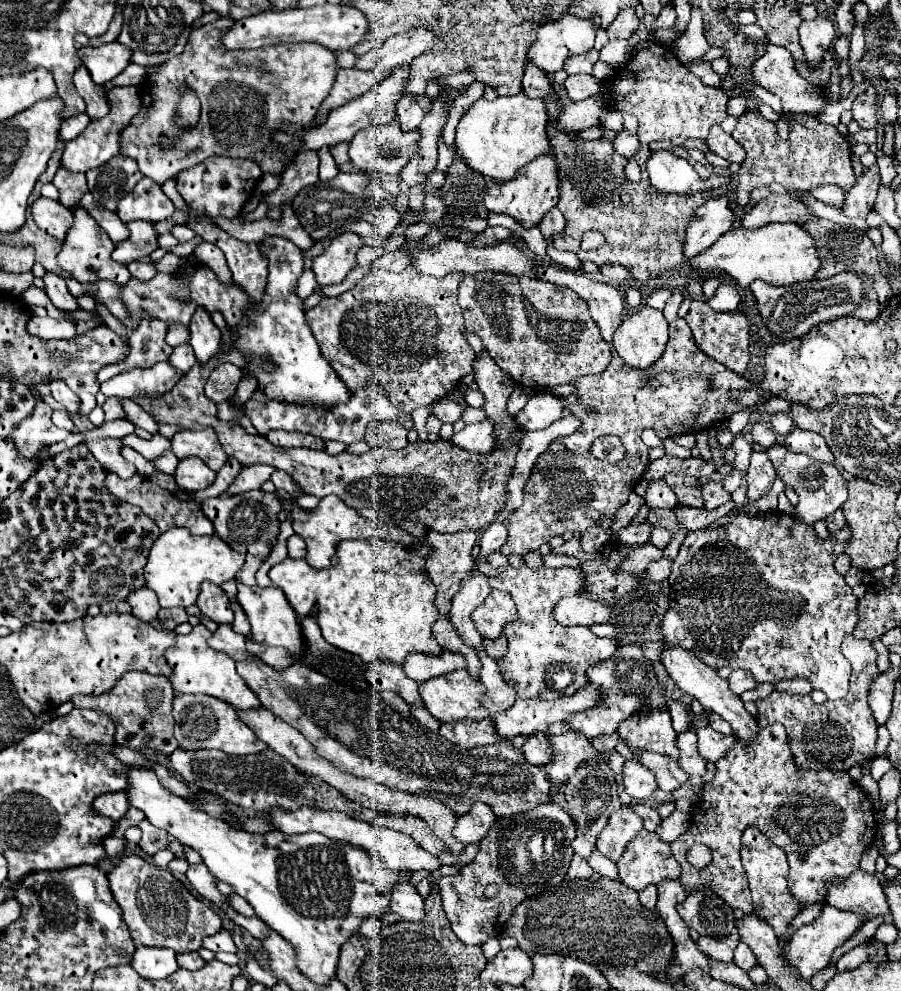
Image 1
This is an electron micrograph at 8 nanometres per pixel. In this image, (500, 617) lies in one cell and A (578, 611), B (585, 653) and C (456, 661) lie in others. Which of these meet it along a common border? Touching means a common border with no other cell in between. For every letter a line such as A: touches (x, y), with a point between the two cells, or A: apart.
A: apart
B: touches (514, 605)
C: apart

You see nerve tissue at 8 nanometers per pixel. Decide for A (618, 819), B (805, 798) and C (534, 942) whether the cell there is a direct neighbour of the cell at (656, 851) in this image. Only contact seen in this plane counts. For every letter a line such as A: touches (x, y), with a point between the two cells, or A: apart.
A: touches (628, 842)
B: touches (675, 859)
C: touches (628, 886)

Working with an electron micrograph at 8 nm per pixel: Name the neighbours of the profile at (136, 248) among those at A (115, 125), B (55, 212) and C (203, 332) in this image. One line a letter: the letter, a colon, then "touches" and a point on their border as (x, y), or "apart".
A: apart
B: apart
C: apart

